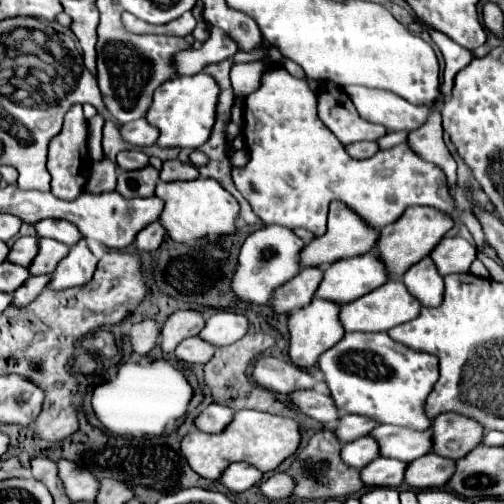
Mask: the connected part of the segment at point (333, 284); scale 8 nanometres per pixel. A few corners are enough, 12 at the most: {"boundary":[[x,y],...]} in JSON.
{"boundary":[[366,252],[326,268],[316,296],[348,304],[388,278]]}

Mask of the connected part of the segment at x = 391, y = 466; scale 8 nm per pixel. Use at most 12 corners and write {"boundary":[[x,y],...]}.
{"boundary":[[376,458],[360,476],[366,486],[404,484],[406,462]]}

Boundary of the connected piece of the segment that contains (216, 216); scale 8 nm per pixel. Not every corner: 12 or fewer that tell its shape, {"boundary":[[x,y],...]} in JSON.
{"boundary":[[214,178],[158,182],[174,242],[236,234],[240,204]]}

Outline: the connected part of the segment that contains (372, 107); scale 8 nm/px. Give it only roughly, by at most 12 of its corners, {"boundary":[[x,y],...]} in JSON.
{"boundary":[[348,86],[356,110],[388,130],[416,130],[428,106],[386,90]]}

